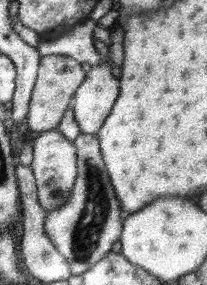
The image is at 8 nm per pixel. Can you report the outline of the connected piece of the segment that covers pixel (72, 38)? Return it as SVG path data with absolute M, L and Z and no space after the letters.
M86 21L85 24L78 25L68 33L62 34L62 37L53 40L41 39L35 47L41 57L45 55L66 55L76 59L76 61L87 61L91 67L99 66L108 62L112 66L112 75L119 79L122 76L122 68L119 65L112 64L109 59L100 55L94 47L94 29L97 23Z

